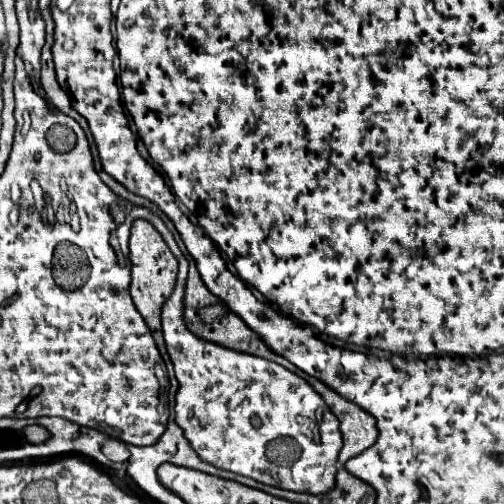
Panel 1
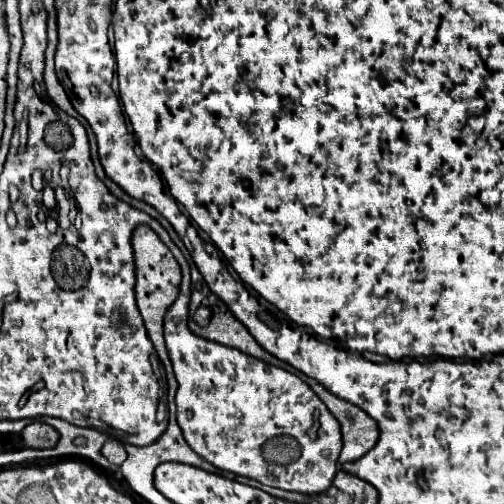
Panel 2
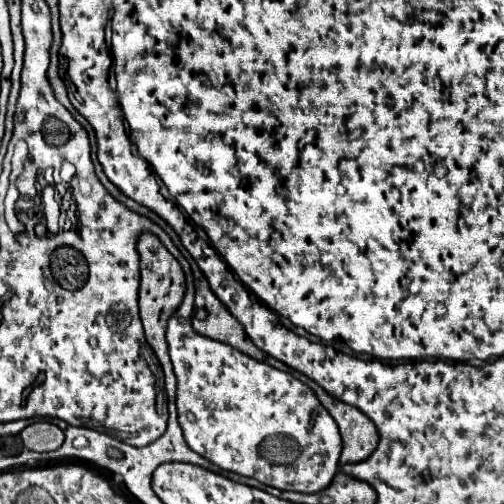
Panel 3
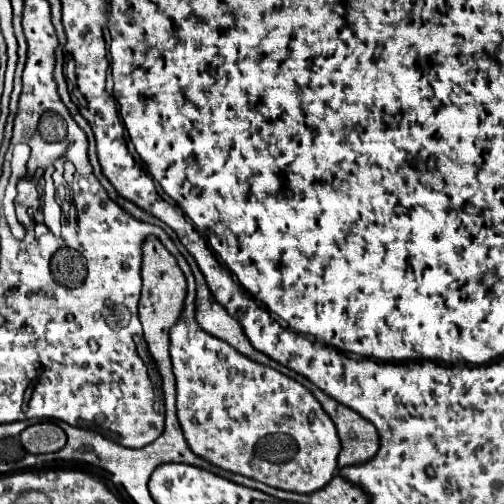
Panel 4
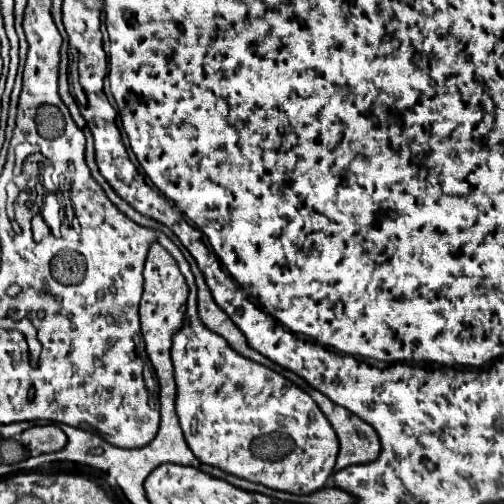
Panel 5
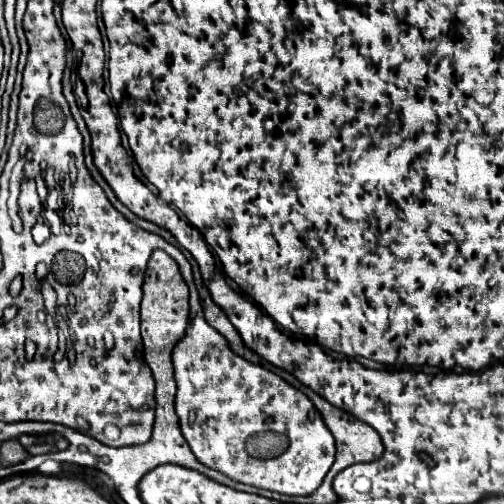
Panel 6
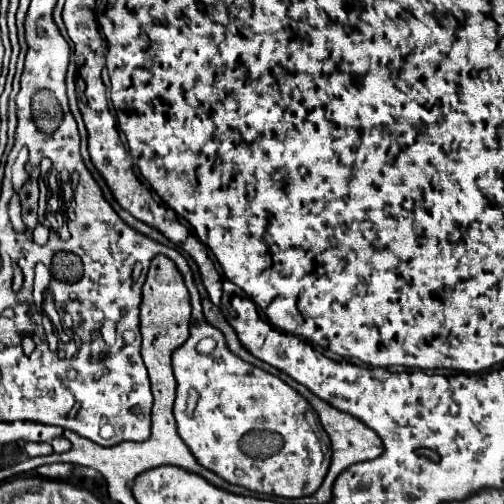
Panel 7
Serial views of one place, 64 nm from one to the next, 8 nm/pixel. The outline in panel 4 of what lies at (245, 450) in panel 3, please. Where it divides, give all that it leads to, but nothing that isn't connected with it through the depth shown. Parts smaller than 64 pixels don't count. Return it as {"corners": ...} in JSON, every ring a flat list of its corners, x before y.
{"corners":[[184,314,182,320,178,318,178,322,170,328,170,356,174,364,174,376,178,380,178,420,194,454,222,470,298,494,322,490,332,480,334,470,338,470,340,438,336,434,334,422,306,386,270,366,246,358,230,344,208,336,198,328,192,314]]}

